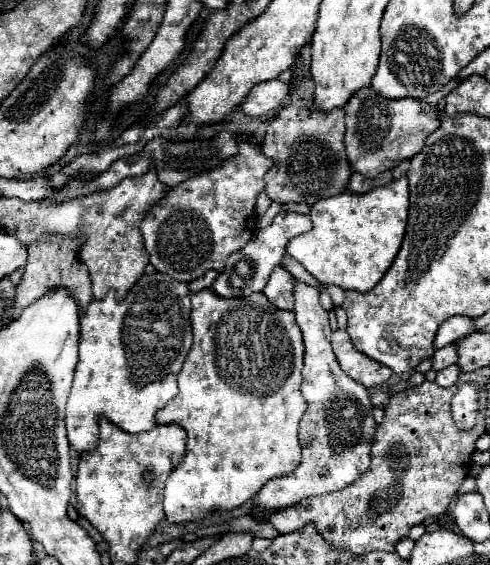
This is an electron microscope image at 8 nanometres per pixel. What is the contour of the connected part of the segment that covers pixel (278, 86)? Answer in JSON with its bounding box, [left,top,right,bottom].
[241,80,289,116]

